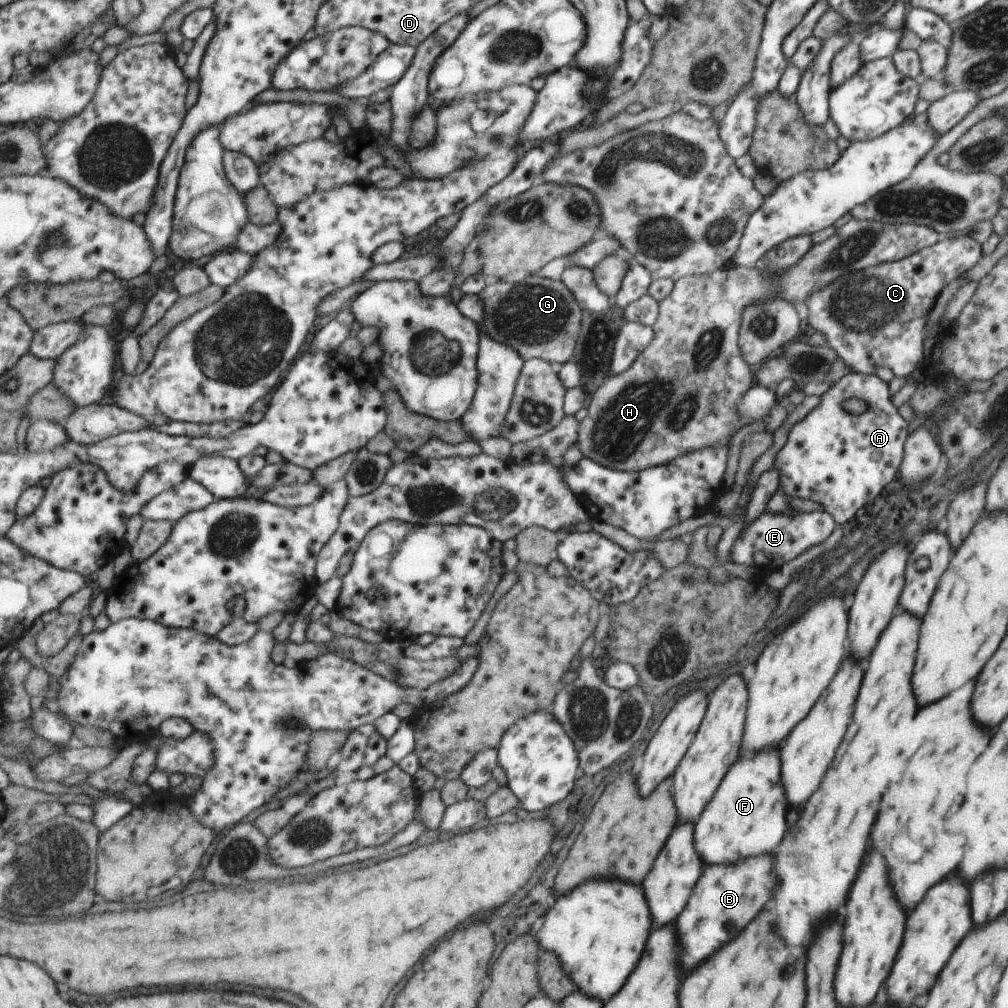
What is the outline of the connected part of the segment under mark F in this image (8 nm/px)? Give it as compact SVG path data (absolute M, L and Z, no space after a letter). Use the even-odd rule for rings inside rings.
M779 748L742 754L741 758L728 769L729 776L725 776L725 780L720 780L721 788L716 788L717 796L713 796L713 800L709 801L705 816L701 816L701 820L693 823L697 824L697 852L705 856L707 864L733 864L747 856L769 854L773 852L773 848L781 842L785 834L787 802L783 798L785 794L779 782L779 776L781 776Z

